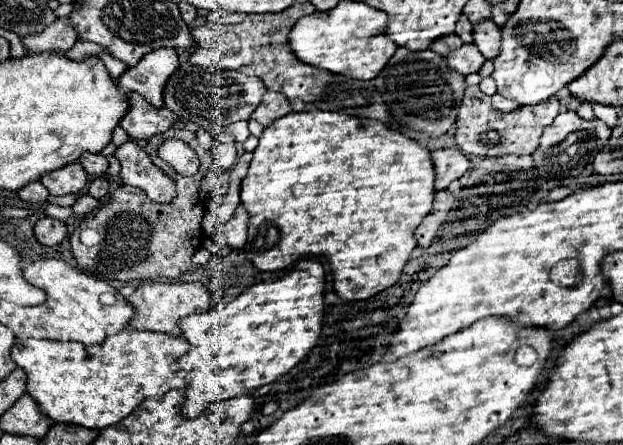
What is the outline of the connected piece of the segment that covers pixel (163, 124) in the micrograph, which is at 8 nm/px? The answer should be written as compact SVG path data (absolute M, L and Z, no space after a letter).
M130 92L128 100L130 100L130 112L122 118L120 126L132 140L142 140L142 138L148 140L154 134L166 132L180 120L178 116L174 116L174 112L170 112L164 106L154 108L140 94Z

